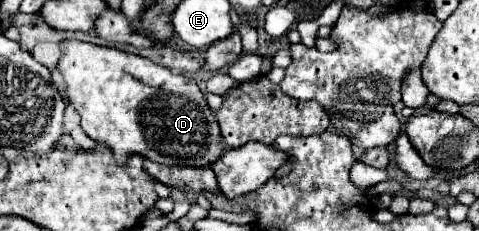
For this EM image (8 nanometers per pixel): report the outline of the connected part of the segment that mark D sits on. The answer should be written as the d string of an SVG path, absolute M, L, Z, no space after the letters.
M77 39L61 41L61 59L57 71L65 81L65 95L69 103L81 115L83 131L95 139L103 141L115 153L119 165L125 163L127 155L137 153L149 157L161 165L211 165L223 153L219 125L213 111L207 107L207 101L197 87L197 83L185 75L175 75L169 69L155 65L151 59L133 55L115 47L93 45Z

